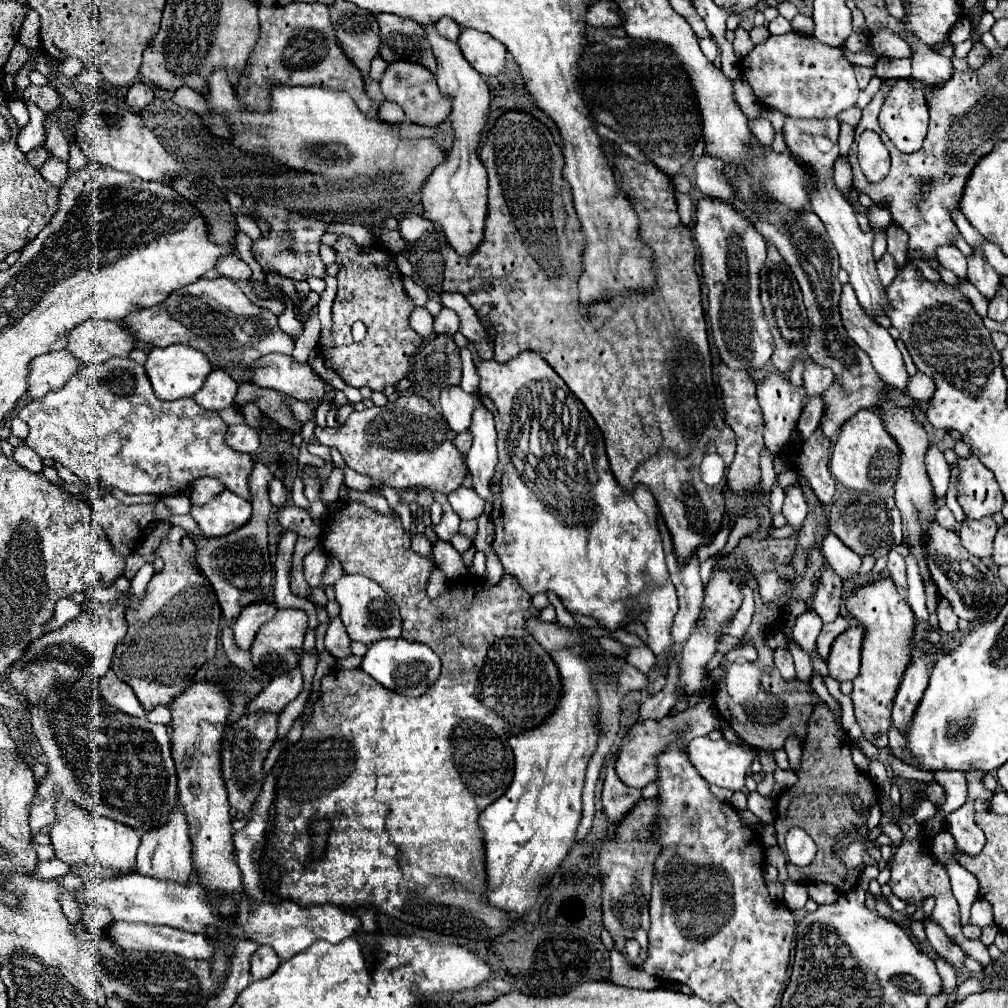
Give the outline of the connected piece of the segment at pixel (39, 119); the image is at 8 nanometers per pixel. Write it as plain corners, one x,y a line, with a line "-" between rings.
28,104
28,108
30,108
30,122
22,128
18,136
18,148
22,152
28,152
44,144
44,114
34,104

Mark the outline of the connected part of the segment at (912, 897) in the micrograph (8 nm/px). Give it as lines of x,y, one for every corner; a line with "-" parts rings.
896,776
894,778
894,784
900,788
900,794
902,794
902,800
900,800
900,818
898,818
898,826
904,834
902,838
902,844
896,846
896,854
892,856
892,862
890,862
890,870
892,870
892,876
890,876
890,882
888,886
892,888
892,894
896,894
898,898
902,898
904,902
908,904
914,904
918,906
920,902
924,902
926,898
934,898
936,900
936,906
930,914
930,918
946,932
948,938
952,938
964,952
966,956
978,960
982,966
988,966
992,962
990,954
988,954
988,948
982,944
982,942
976,942
976,940
968,940
964,934
962,934
962,924
960,924
960,906
956,902
956,898
952,896
952,888
950,888
950,880
948,880
948,872
946,868
934,860
932,854
928,854
928,844
930,840
924,838
924,826
920,822
916,822
914,818
914,810
916,810
916,804
920,800
926,800
926,784
924,782
918,782
918,780
906,780
906,778
900,778

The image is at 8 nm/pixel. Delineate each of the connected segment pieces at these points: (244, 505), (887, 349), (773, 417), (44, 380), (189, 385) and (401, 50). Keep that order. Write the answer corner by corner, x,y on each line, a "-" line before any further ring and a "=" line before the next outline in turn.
224,490
208,504
192,506
190,516
206,536
226,536
250,520
252,504
238,494
=
844,284
844,288
842,288
840,314
842,314
842,322
846,324
846,330
850,332
850,338
852,338
862,350
866,350
866,354
870,356
872,366
874,366
874,370
878,372
878,376
880,376
882,380
886,380
890,386
904,390
910,376
908,376
908,372
906,372
902,354
900,354
900,350
898,350
896,344
894,344
894,338
890,336
890,332
888,332
886,328
882,328
880,324
874,324
874,322
862,312
862,308
860,308
860,304
858,304
858,300
856,300
854,290
852,290
850,284
=
772,370
758,382
756,394
766,418
766,448
776,454
788,444
790,434
796,428
804,408
806,390
804,386
794,386
786,376
=
50,352
32,360
30,364
30,380
28,380
28,396
32,400
42,398
50,390
62,388
68,378
72,378
84,364
78,362
70,352
=
180,344
168,346
168,348
154,348
148,354
144,368
146,368
152,388
160,400
178,400
184,396
194,396
204,386
208,374
212,372
212,366
206,360
206,356
202,356
202,352
180,346
=
376,14
376,24
380,28
380,56
386,62
410,60
424,64
436,72
434,56
430,44
424,38
424,28
414,20
402,18
398,14

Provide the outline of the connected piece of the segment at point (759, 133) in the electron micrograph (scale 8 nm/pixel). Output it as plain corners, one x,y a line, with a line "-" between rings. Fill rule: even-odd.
758,118
758,120
750,120
750,128
754,130
754,136
758,140
762,140
762,144
772,144
774,140
774,128
766,118

